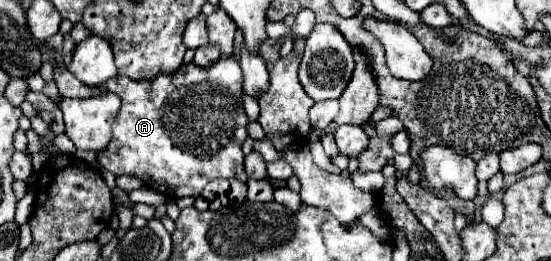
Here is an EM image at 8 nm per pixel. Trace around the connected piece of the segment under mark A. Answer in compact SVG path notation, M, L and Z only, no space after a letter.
M233 56L219 58L209 68L201 68L193 62L181 64L179 70L171 74L157 74L153 80L131 80L127 76L115 76L109 78L103 86L83 86L67 68L55 68L55 84L63 98L91 98L109 90L121 98L123 104L119 110L119 120L113 124L113 138L97 156L101 166L115 176L137 176L147 188L161 192L167 198L197 198L205 184L215 178L237 178L247 182L241 144L247 138L249 118L243 110L243 72Z

